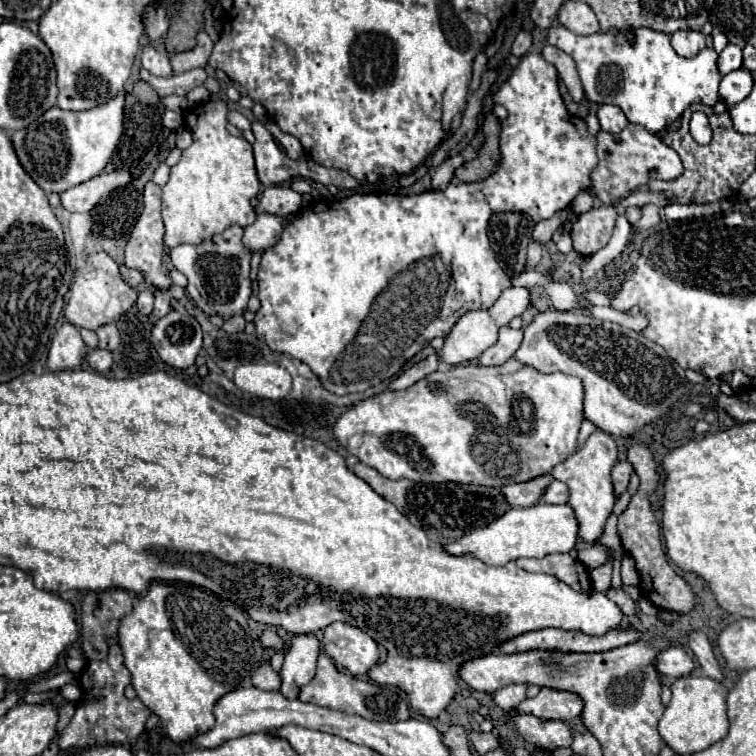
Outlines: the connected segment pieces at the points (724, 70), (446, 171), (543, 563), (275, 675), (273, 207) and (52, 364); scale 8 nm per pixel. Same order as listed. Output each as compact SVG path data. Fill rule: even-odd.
M727 45L721 53L719 53L719 73L727 75L735 69L741 69L741 47L737 45Z
M459 157L459 161L455 161L455 159L447 159L443 165L439 165L437 171L435 171L435 175L431 177L431 189L439 189L439 191L445 189L445 187L451 183L451 179L453 179L453 171L455 171L455 167L459 167L463 161L465 161L465 159Z
M571 553L547 555L543 559L519 559L517 565L529 573L553 575L577 592L589 593L591 591L587 567L581 565L581 561L577 561Z
M261 661L257 671L253 673L251 681L257 689L263 689L263 691L279 691L281 689L281 675L279 675L279 671L273 671L269 661Z
M273 185L261 193L257 213L275 213L275 215L291 215L301 209L301 195L291 187Z
M65 321L55 329L55 335L51 339L47 367L49 371L75 369L83 363L85 355L87 355L87 347L79 335L79 329Z

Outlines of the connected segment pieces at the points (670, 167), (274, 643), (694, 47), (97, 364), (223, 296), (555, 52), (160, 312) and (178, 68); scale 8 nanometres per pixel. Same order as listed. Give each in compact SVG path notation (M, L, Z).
M629 123L621 133L597 133L597 155L599 165L593 171L593 195L605 205L613 205L619 199L631 195L637 187L647 185L649 179L673 181L685 171L675 149L665 145L655 133L649 133L643 125Z
M263 631L263 635L261 635L261 645L265 645L265 647L271 647L271 649L283 649L285 647L285 643L283 643L283 639L277 635L277 633L273 633L273 631Z
M677 31L671 35L671 45L679 57L695 57L705 47L705 37L699 31Z
M93 349L93 351L89 351L89 355L87 355L87 363L89 363L89 367L95 369L95 371L107 371L107 369L111 367L113 359L111 359L111 353L109 353L109 351Z
M233 225L199 245L183 243L173 247L169 253L173 265L189 281L185 287L189 297L207 315L219 313L223 319L229 319L233 315L241 315L243 311L247 311L247 301L251 297L251 279L249 279L251 251L245 249L241 237L243 227Z
M546 45L541 54L557 69L558 75L565 83L565 87L569 89L573 101L581 103L585 99L585 91L583 91L583 85L581 85L573 58L552 45Z
M155 291L155 295L157 295L157 301L155 301L155 309L151 313L151 319L157 321L169 313L169 297L163 291Z
M205 29L199 31L197 45L193 49L183 51L183 53L175 53L171 57L173 71L175 73L183 73L183 71L189 71L189 69L195 69L195 67L205 67L209 55L211 55L211 49L213 49L213 41L207 35L207 31Z

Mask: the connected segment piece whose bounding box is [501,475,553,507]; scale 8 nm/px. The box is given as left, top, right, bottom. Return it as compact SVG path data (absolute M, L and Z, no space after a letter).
M543 475L527 483L507 485L501 489L501 495L505 497L505 501L509 501L509 507L531 507L541 501L541 493L551 483L551 479L551 475Z

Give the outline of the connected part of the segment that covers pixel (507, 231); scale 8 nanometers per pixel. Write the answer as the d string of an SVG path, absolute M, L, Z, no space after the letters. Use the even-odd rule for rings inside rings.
M499 213L489 221L487 233L491 249L509 277L517 277L525 271L527 245L531 241L533 227L533 219L523 213Z

